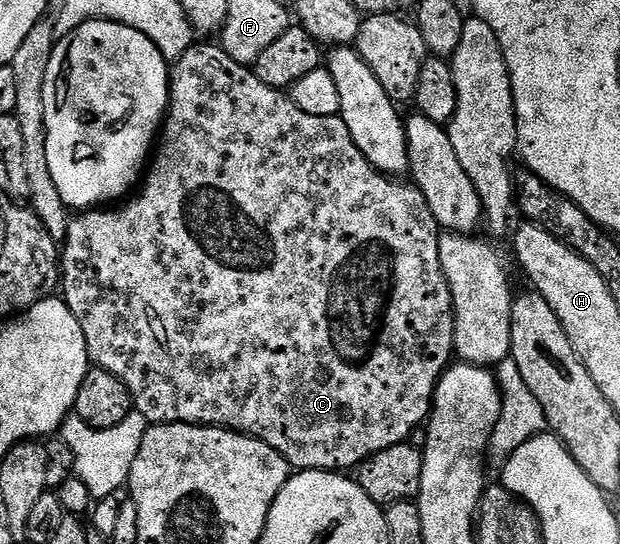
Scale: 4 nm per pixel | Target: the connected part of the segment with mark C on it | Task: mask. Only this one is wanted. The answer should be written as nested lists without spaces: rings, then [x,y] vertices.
[[[204,43],[204,44],[202,44],[202,45],[201,45],[201,47],[200,47],[200,44],[199,44],[199,45],[193,45],[193,47],[192,47],[192,48],[191,48],[191,49],[189,49],[189,51],[187,51],[187,52],[186,52],[186,53],[185,53],[185,54],[184,54],[184,56],[183,56],[183,57],[181,57],[181,58],[180,58],[180,59],[177,59],[177,60],[175,60],[175,63],[174,63],[174,66],[173,66],[173,67],[172,67],[172,68],[171,68],[171,71],[170,71],[170,94],[169,94],[169,96],[168,96],[168,113],[167,113],[167,116],[166,116],[166,118],[165,118],[165,120],[164,120],[164,122],[163,122],[163,124],[162,124],[162,134],[161,134],[161,135],[160,135],[160,136],[159,136],[159,139],[158,139],[158,146],[157,146],[157,147],[156,147],[156,148],[155,148],[155,151],[154,151],[154,154],[153,154],[153,155],[152,155],[152,156],[151,156],[151,159],[150,159],[150,166],[149,166],[149,167],[148,167],[148,168],[147,168],[147,171],[146,171],[146,174],[145,174],[145,175],[144,175],[144,176],[143,176],[143,179],[142,179],[142,186],[141,186],[141,187],[140,187],[140,188],[139,188],[139,191],[138,191],[138,194],[137,194],[137,195],[136,195],[136,196],[135,196],[135,197],[132,197],[132,198],[129,198],[129,199],[128,199],[128,200],[127,200],[127,202],[125,202],[125,203],[124,203],[124,204],[123,204],[123,205],[120,205],[120,206],[124,206],[124,205],[125,205],[125,207],[120,207],[120,206],[117,206],[117,207],[116,207],[116,208],[115,208],[115,209],[89,209],[89,210],[87,210],[87,211],[85,211],[85,212],[83,212],[83,213],[80,213],[80,214],[77,214],[77,215],[76,215],[76,216],[75,216],[75,217],[72,217],[72,218],[69,218],[69,221],[68,221],[68,236],[67,236],[67,237],[66,237],[66,241],[65,241],[65,242],[64,242],[64,244],[63,244],[63,245],[62,245],[62,291],[63,291],[63,287],[64,287],[64,292],[62,292],[62,298],[63,298],[63,301],[64,301],[64,304],[66,304],[66,306],[67,306],[67,307],[68,307],[68,308],[69,308],[69,309],[70,309],[70,313],[74,313],[74,317],[78,317],[78,325],[82,325],[82,333],[83,333],[83,334],[84,334],[84,336],[85,336],[85,337],[86,337],[86,349],[87,349],[87,350],[88,350],[88,357],[89,357],[89,360],[90,360],[90,363],[91,363],[91,366],[92,366],[92,367],[93,367],[93,368],[96,368],[96,369],[99,369],[99,370],[102,370],[102,371],[105,371],[105,372],[106,372],[106,373],[110,373],[110,374],[111,374],[111,375],[113,375],[113,376],[114,376],[114,377],[118,377],[118,381],[122,381],[122,382],[123,382],[123,383],[124,383],[124,384],[125,384],[125,385],[126,385],[126,389],[127,389],[127,390],[128,390],[128,392],[129,392],[129,393],[130,393],[130,397],[131,397],[131,398],[132,398],[132,405],[133,405],[133,408],[134,408],[134,409],[135,409],[135,410],[136,410],[136,411],[137,411],[137,412],[138,412],[138,413],[142,413],[142,417],[146,417],[146,418],[147,418],[147,419],[148,419],[148,421],[149,421],[149,424],[152,424],[152,425],[155,425],[155,424],[157,424],[157,423],[194,423],[194,424],[196,424],[196,426],[198,426],[198,427],[226,427],[226,428],[228,428],[228,430],[230,430],[230,431],[238,431],[238,432],[240,432],[240,434],[242,434],[242,435],[251,435],[251,436],[252,436],[252,438],[254,438],[254,439],[257,439],[257,440],[258,440],[258,441],[262,441],[262,442],[263,442],[263,443],[265,443],[265,444],[266,444],[266,445],[270,445],[270,449],[274,449],[274,450],[275,450],[275,451],[277,451],[277,452],[278,452],[278,453],[282,453],[282,457],[283,457],[283,458],[284,458],[284,459],[287,459],[287,460],[288,460],[288,466],[289,466],[289,468],[292,468],[292,469],[295,469],[295,470],[296,470],[296,471],[335,471],[335,472],[337,472],[337,473],[344,473],[344,472],[347,472],[347,471],[348,471],[348,470],[349,470],[349,469],[348,469],[348,468],[347,468],[347,467],[352,467],[352,469],[356,469],[356,468],[359,468],[359,466],[360,466],[360,464],[361,464],[361,463],[365,463],[365,462],[366,462],[366,461],[367,461],[367,460],[368,460],[368,459],[369,459],[369,458],[370,458],[370,456],[371,456],[371,455],[373,455],[373,454],[374,454],[374,453],[382,453],[382,449],[390,449],[390,445],[398,445],[398,444],[399,444],[399,443],[402,443],[402,442],[405,442],[405,441],[408,441],[408,440],[411,440],[411,439],[412,439],[412,438],[413,438],[413,437],[412,437],[412,436],[411,436],[411,435],[412,435],[412,434],[414,434],[414,433],[415,433],[415,431],[416,431],[416,426],[418,426],[418,425],[419,425],[419,423],[420,423],[420,426],[421,426],[421,424],[423,424],[423,423],[424,423],[424,422],[425,422],[425,420],[427,420],[427,418],[428,418],[428,416],[429,416],[429,414],[430,414],[430,408],[431,408],[431,406],[432,406],[432,396],[433,396],[433,395],[435,395],[435,393],[436,393],[436,383],[437,383],[437,382],[438,382],[438,381],[439,381],[439,380],[440,380],[440,377],[441,377],[441,375],[443,375],[443,374],[444,374],[444,372],[445,372],[445,371],[447,371],[447,370],[448,370],[448,368],[449,368],[449,366],[450,366],[450,364],[451,364],[451,363],[452,363],[452,362],[453,362],[453,359],[454,359],[454,348],[455,348],[455,345],[456,345],[456,334],[455,334],[455,333],[454,333],[454,305],[453,305],[453,304],[452,304],[452,294],[451,294],[451,293],[450,293],[450,285],[449,285],[449,284],[448,284],[448,282],[447,282],[447,281],[446,281],[446,277],[445,277],[445,276],[444,276],[444,274],[443,274],[443,273],[442,273],[442,261],[441,261],[441,260],[440,260],[440,258],[439,258],[439,257],[438,257],[438,245],[439,245],[439,244],[440,244],[440,237],[441,237],[441,234],[442,234],[442,228],[441,228],[441,227],[439,227],[439,225],[437,225],[437,224],[436,224],[436,218],[435,218],[435,217],[434,217],[434,213],[430,213],[430,209],[429,209],[429,208],[428,208],[428,206],[427,206],[427,205],[426,205],[426,197],[425,197],[425,196],[424,196],[424,195],[423,195],[423,193],[421,193],[421,192],[420,192],[420,190],[419,190],[419,189],[417,189],[417,187],[416,187],[416,186],[415,186],[415,185],[413,185],[413,184],[412,184],[412,183],[411,183],[411,182],[408,182],[408,181],[397,181],[397,180],[396,180],[396,179],[395,179],[395,178],[392,178],[392,177],[389,177],[389,176],[386,176],[386,175],[383,175],[383,174],[382,174],[382,172],[381,172],[381,171],[379,171],[379,170],[378,170],[378,169],[374,169],[374,165],[370,165],[370,161],[366,161],[366,157],[365,157],[365,156],[364,156],[364,154],[363,154],[363,153],[362,153],[362,149],[358,149],[358,145],[354,145],[354,137],[350,137],[350,129],[346,129],[346,121],[342,121],[342,120],[341,120],[341,119],[340,119],[340,116],[339,116],[339,115],[331,115],[331,116],[330,116],[330,117],[314,117],[314,116],[313,116],[313,115],[311,115],[311,114],[310,114],[310,113],[302,113],[302,109],[298,109],[298,105],[297,105],[297,104],[296,104],[296,102],[295,102],[295,101],[294,101],[294,100],[293,100],[293,99],[292,99],[292,98],[290,98],[290,97],[289,97],[289,96],[288,96],[288,95],[287,95],[287,94],[285,94],[285,92],[284,92],[284,91],[283,91],[283,90],[280,90],[280,89],[277,89],[277,88],[275,88],[275,87],[271,87],[271,86],[270,86],[270,85],[266,85],[266,84],[265,84],[265,83],[263,83],[263,82],[262,82],[262,81],[258,81],[258,77],[257,77],[257,76],[256,76],[256,73],[255,73],[255,70],[253,70],[253,68],[252,68],[252,67],[251,67],[251,66],[248,66],[248,65],[245,65],[245,64],[242,64],[242,63],[239,63],[239,62],[238,62],[238,61],[234,61],[234,60],[233,60],[233,59],[231,59],[231,58],[230,58],[230,57],[229,57],[229,56],[228,56],[228,54],[226,54],[226,52],[225,52],[225,51],[224,51],[224,49],[223,49],[223,47],[221,47],[221,46],[219,46],[219,45],[213,45],[213,47],[211,47],[211,45],[210,45],[210,44],[208,44],[208,43]]]

